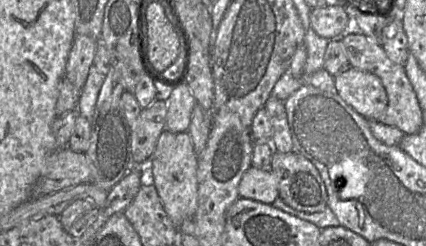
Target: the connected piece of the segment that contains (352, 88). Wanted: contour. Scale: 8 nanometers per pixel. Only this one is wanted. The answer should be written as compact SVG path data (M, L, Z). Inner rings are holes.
M349 67L334 77L334 85L339 96L367 120L384 114L388 97L376 75Z

